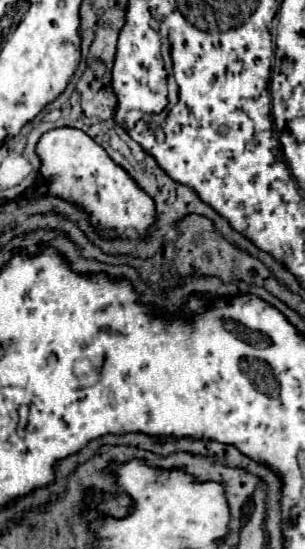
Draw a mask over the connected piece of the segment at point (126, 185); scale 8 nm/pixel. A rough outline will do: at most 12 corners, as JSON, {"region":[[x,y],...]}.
{"region":[[86,133],[38,141],[50,191],[102,233],[146,235],[154,201]]}

